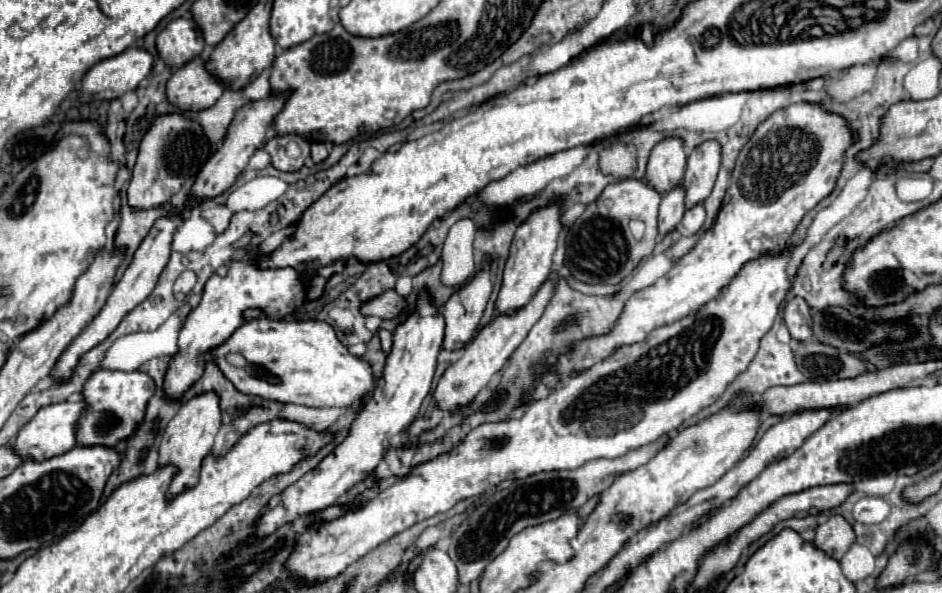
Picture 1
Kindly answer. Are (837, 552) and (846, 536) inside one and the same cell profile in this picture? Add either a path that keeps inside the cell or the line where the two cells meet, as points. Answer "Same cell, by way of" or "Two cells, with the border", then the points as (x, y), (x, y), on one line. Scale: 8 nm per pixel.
Same cell, by way of (840, 544)

